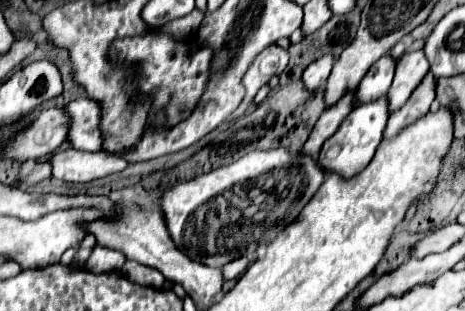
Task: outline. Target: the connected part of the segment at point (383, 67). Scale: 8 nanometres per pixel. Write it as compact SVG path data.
M389 54L381 56L365 74L357 88L357 104L367 100L377 100L379 96L385 96L389 92L389 86L393 82L397 60Z

